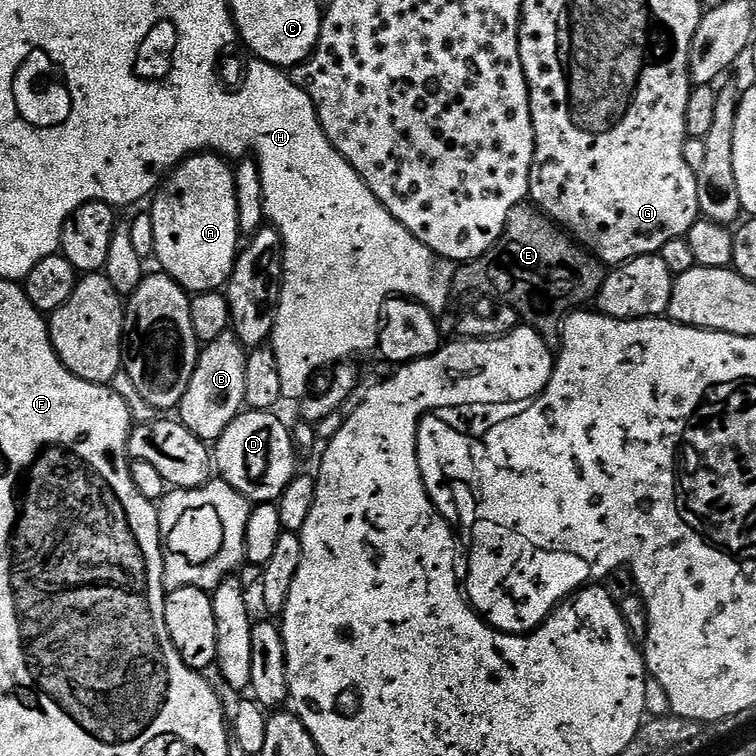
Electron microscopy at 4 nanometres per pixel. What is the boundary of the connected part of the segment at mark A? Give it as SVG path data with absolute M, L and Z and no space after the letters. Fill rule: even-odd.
M210 151L189 156L160 185L150 204L154 222L154 260L161 264L163 275L177 280L189 294L223 289L232 277L236 258L242 248L242 233L238 222L236 173L225 157Z

